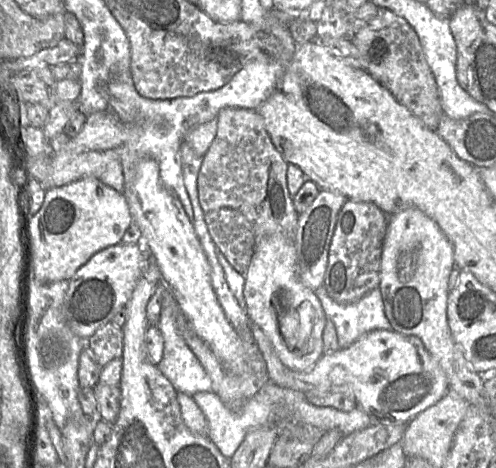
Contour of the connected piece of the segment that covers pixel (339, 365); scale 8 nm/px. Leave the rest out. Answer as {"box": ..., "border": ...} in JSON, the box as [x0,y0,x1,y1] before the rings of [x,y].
{"box":[283,330,448,424],"border":[[[393,330],[367,332],[349,347],[323,354],[308,371],[287,368],[283,386],[298,392],[314,388],[327,391],[332,387],[348,387],[354,393],[356,406],[372,418],[372,423],[382,424],[407,424],[448,391],[445,373],[422,341]]]}

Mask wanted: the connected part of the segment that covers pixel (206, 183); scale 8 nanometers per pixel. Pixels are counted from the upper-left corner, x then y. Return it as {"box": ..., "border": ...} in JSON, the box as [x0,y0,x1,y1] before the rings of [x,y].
{"box":[198,107,298,244],"border":[[[228,107],[222,109],[218,116],[218,130],[215,139],[213,140],[209,150],[203,157],[203,162],[201,165],[201,169],[198,176],[198,194],[200,205],[204,211],[204,213],[222,208],[228,207],[235,210],[239,210],[242,212],[250,221],[253,226],[253,230],[256,236],[256,244],[259,238],[262,238],[265,235],[280,231],[286,232],[286,234],[290,234],[292,239],[295,235],[297,224],[298,224],[298,214],[296,208],[294,207],[292,196],[288,190],[287,186],[287,166],[288,163],[282,157],[280,152],[274,146],[267,130],[265,127],[264,119],[258,113],[257,110],[245,109],[245,108],[237,108],[237,107]]]}

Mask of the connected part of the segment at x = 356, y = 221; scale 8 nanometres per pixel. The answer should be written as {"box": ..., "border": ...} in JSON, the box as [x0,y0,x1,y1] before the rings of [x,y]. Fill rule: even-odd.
{"box":[324,200,388,304],"border":[[[347,200],[339,211],[331,239],[324,286],[339,304],[359,301],[379,287],[383,241],[388,227],[387,214],[370,202]]]}

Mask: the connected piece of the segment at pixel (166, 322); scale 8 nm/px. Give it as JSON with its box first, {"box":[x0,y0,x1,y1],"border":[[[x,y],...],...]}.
{"box":[157,281,212,397],"border":[[[163,281],[160,283],[165,286],[165,289],[157,326],[164,339],[164,348],[162,359],[157,367],[170,381],[176,392],[182,392],[191,397],[198,392],[211,392],[212,383],[209,375],[177,331],[176,317],[179,305],[170,288]]]}

